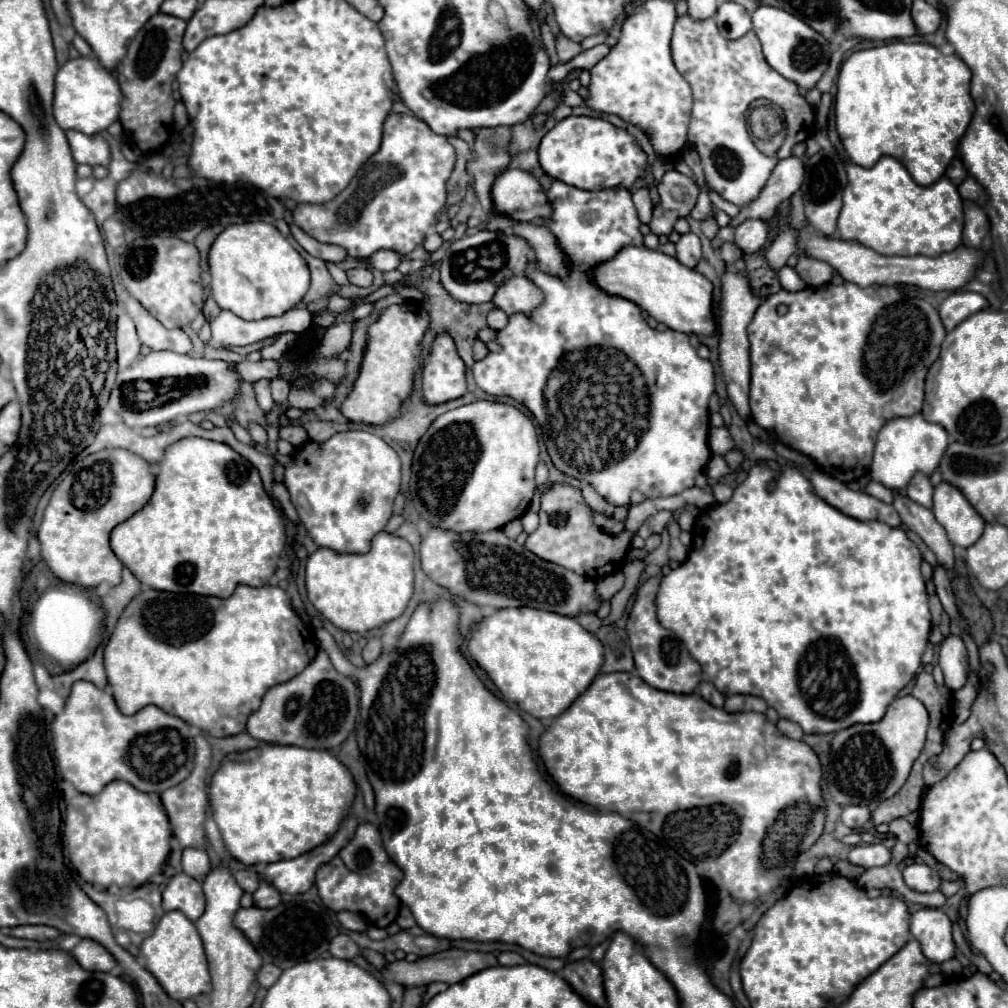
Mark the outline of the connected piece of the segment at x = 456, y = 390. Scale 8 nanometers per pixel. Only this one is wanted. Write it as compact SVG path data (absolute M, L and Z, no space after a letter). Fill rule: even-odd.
M446 334L438 336L432 344L430 358L422 370L422 388L428 404L442 404L466 394L464 362Z

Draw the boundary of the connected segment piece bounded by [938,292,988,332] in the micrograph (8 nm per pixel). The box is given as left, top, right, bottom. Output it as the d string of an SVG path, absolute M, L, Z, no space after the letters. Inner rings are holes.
M954 292L940 304L940 318L944 328L950 332L956 324L966 320L972 312L980 312L988 308L988 300L976 292Z

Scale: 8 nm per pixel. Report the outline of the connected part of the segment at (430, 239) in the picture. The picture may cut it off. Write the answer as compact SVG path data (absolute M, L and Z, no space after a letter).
M432 232L432 234L428 234L426 238L424 238L424 242L422 242L422 246L424 246L424 250L426 252L436 252L440 246L443 244L443 239L440 234L436 234L436 232Z

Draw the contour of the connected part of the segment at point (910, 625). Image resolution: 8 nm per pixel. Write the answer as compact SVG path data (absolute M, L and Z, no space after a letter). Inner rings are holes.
M764 462L754 464L754 466L748 470L746 480L744 480L740 486L734 488L734 494L732 494L732 498L730 498L728 502L724 502L724 504L714 504L714 506L706 508L704 512L700 512L698 518L696 518L696 522L694 522L694 526L696 526L696 530L694 530L694 534L692 534L692 538L694 538L692 542L696 542L696 544L692 546L692 550L690 550L686 562L682 562L678 568L670 570L670 572L662 578L654 602L656 602L656 614L658 614L660 624L662 624L664 628L672 630L680 640L684 640L686 648L692 652L692 658L702 666L702 670L704 670L704 674L708 676L708 680L710 680L722 694L754 694L754 696L764 698L764 700L768 702L768 706L772 706L772 708L778 710L780 716L788 716L788 720L796 720L796 722L802 726L802 730L804 730L806 734L810 734L810 732L828 734L828 732L844 730L844 728L848 728L848 726L852 726L852 724L866 724L866 722L876 722L876 720L880 720L880 718L884 716L888 704L890 704L890 702L898 696L898 692L900 692L900 690L916 676L916 672L918 672L918 668L920 668L920 664L922 664L920 658L922 658L922 654L924 654L924 648L926 648L926 644L928 644L928 634L930 634L930 628L932 628L930 610L928 610L928 594L926 594L924 580L922 580L922 576L920 576L922 556L920 556L920 550L916 548L916 544L906 536L906 528L904 528L904 526L892 528L892 526L880 522L880 520L862 522L862 520L850 518L850 516L842 514L840 510L836 510L834 506L830 506L828 502L824 502L820 496L816 496L816 492L814 492L814 488L812 488L810 480L804 478L804 476L800 474L798 468L794 468L794 466L780 466L780 470L774 472L774 470L772 470L768 464L764 464ZM774 478L776 478L776 490L774 490L774 492L768 492L766 486L768 486L768 482L774 480Z

